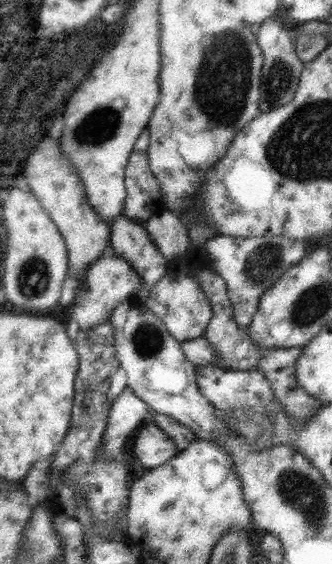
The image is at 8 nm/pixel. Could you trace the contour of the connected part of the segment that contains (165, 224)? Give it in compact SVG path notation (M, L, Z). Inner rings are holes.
M164 210L153 215L146 223L146 231L151 235L155 247L171 262L175 257L183 257L191 246L189 232L184 221L171 211Z

